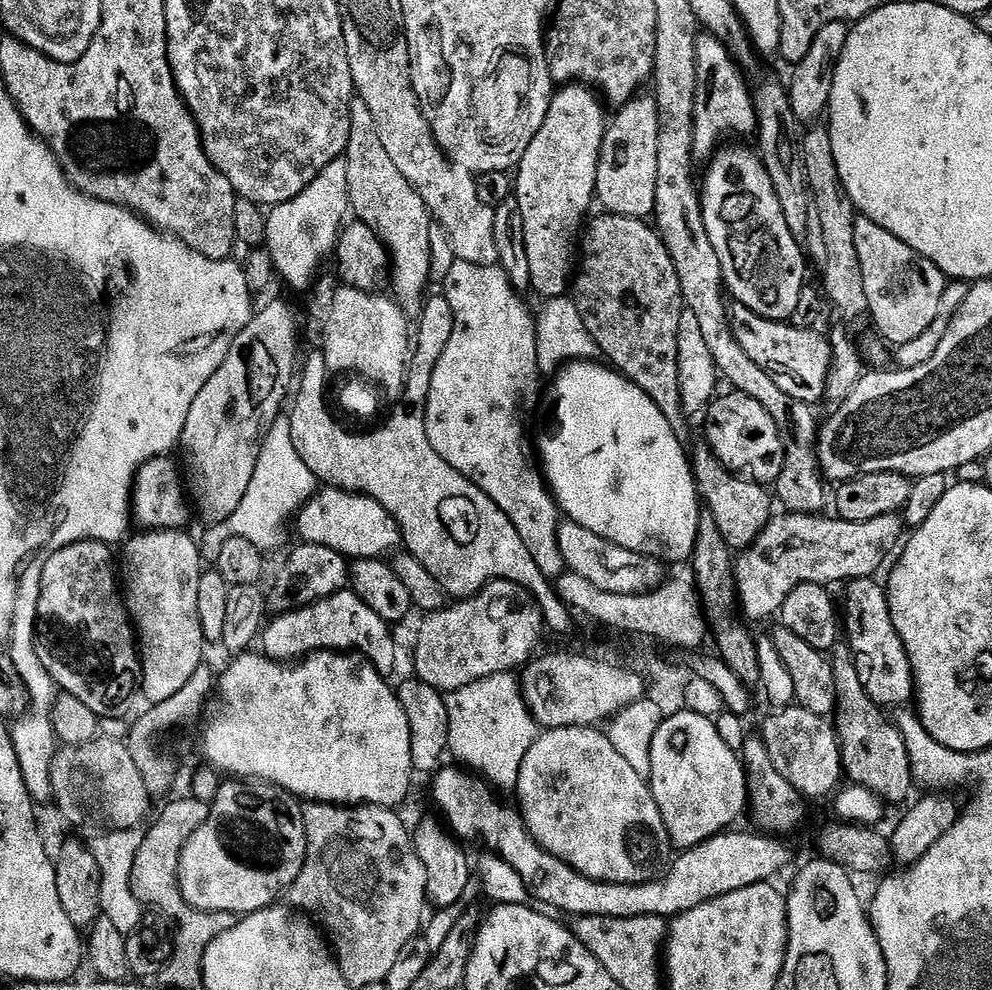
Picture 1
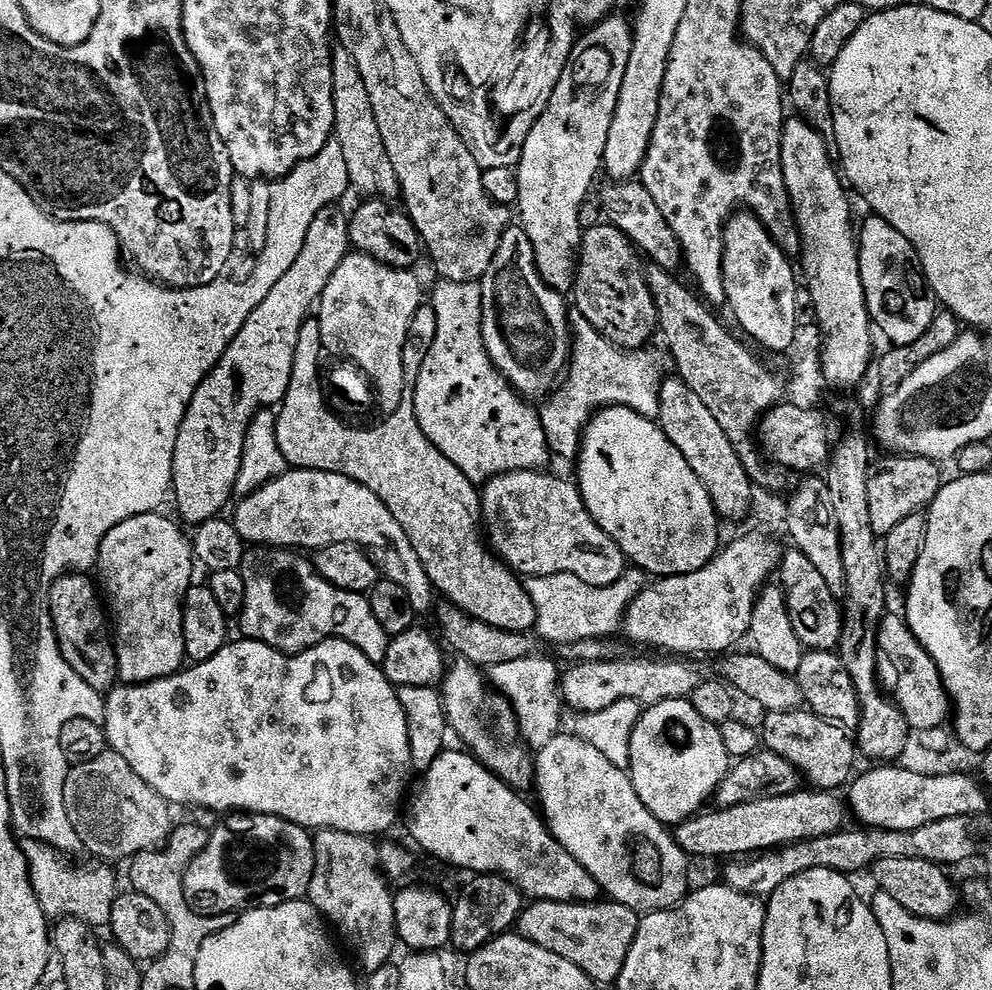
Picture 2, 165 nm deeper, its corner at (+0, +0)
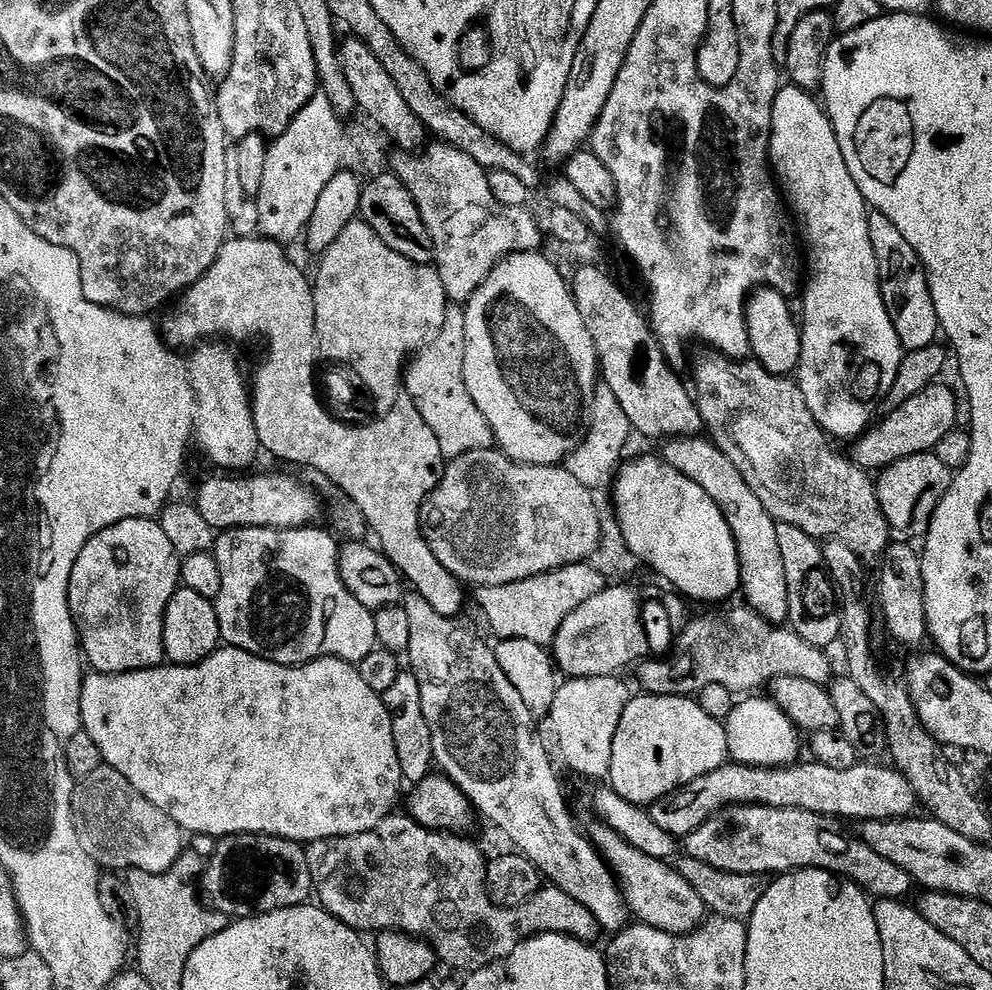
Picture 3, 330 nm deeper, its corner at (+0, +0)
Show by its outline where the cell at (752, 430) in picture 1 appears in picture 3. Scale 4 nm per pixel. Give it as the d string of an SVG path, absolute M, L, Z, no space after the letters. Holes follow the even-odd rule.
M937 382L931 384L930 386L926 386L926 390L922 390L918 394L914 394L914 398L910 398L910 402L902 402L902 406L898 406L898 410L887 413L887 415L883 417L885 420L882 421L880 425L877 423L875 426L869 427L868 431L863 432L861 436L855 437L854 443L851 445L853 448L852 452L850 451L850 459L853 464L858 465L858 467L862 469L873 470L872 468L876 468L875 470L883 470L887 468L889 464L898 462L902 458L910 458L914 454L922 454L923 452L935 453L936 447L939 445L939 443L942 442L942 440L946 438L948 434L958 428L958 422L956 422L956 419L959 418L960 412L962 416L962 404L961 401L960 404L958 401L956 401L956 392L954 389L947 388L947 386L944 385L944 382Z

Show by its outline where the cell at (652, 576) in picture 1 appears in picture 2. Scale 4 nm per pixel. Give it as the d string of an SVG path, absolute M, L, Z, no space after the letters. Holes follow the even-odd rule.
M548 470L510 472L496 476L483 485L480 492L482 528L491 551L499 556L513 572L521 577L538 577L550 574L574 574L590 586L610 586L618 582L626 571L622 550L594 522L586 510L579 487L560 476L551 476Z

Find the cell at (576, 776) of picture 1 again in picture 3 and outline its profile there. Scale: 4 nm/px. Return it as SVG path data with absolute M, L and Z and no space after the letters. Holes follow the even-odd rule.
M596 822L590 831L590 839L620 884L620 893L628 904L629 913L639 923L675 936L687 936L704 923L706 909L702 898L698 898L698 890L694 890L671 863L650 858L650 854L638 850L615 828L603 822Z

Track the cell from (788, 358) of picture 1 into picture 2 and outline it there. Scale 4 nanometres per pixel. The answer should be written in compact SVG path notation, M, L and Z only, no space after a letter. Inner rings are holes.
M635 179L602 184L599 185L601 188L598 203L603 209L607 223L615 225L643 255L645 252L651 263L667 272L679 273L682 268L680 243L674 232L670 230L670 224L666 222L666 218L662 218L662 210L658 210L658 202L654 202L650 190L646 190L646 186Z

